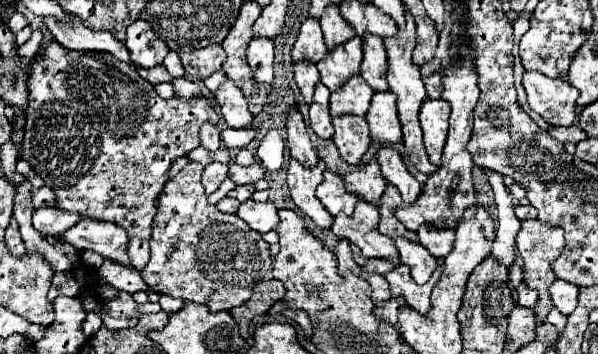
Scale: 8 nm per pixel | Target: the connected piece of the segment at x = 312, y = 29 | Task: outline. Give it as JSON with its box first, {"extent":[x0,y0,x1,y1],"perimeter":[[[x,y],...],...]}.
{"extent":[292,17,328,63],"perimeter":[[[308,17],[302,25],[300,25],[300,33],[298,39],[292,47],[292,61],[302,61],[302,59],[310,59],[312,63],[318,63],[322,57],[326,57],[328,47],[324,45],[322,39],[322,31],[320,31],[320,21],[314,17]]]}

